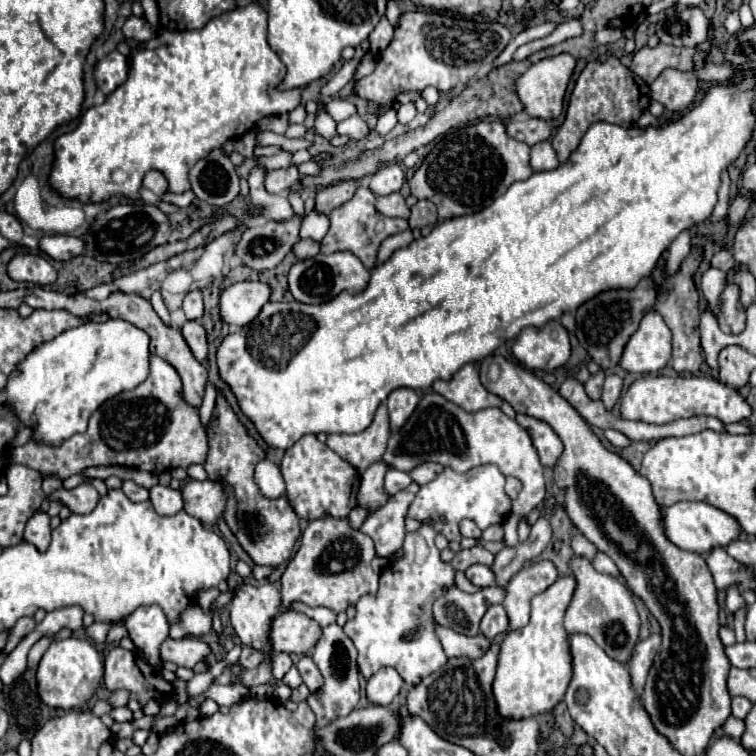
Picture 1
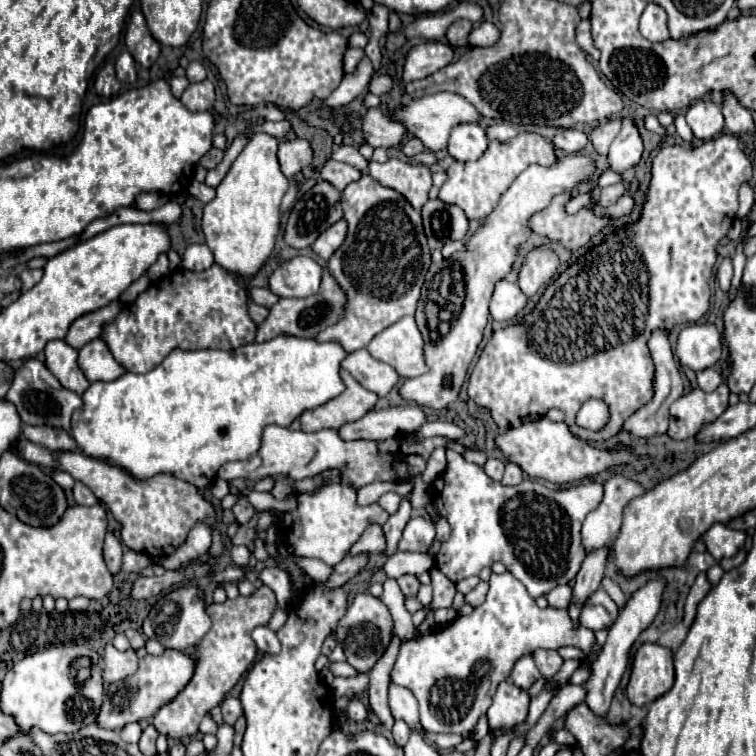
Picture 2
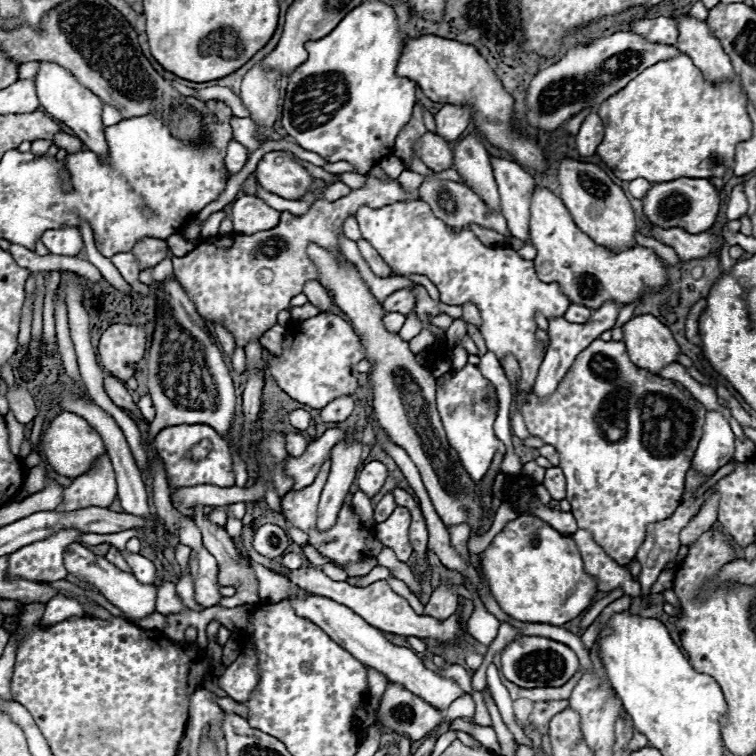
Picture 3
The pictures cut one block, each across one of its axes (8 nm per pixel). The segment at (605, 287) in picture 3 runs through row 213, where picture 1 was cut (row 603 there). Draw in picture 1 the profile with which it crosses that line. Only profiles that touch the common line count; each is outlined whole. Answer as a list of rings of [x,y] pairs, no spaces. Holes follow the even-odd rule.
[[[558,578],[548,590],[532,598],[530,622],[510,632],[500,644],[496,678],[492,684],[498,714],[506,720],[520,720],[550,712],[562,698],[570,684],[572,662],[568,652],[568,632],[562,618],[572,600],[574,578]]]

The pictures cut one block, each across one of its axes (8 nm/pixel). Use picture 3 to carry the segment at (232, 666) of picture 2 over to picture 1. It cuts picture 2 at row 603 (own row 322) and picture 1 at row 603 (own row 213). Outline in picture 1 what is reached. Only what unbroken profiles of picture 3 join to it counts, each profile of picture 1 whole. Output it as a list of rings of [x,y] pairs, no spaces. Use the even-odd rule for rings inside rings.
[[[324,516],[310,520],[302,534],[302,546],[282,574],[282,608],[292,600],[306,602],[308,606],[326,606],[334,612],[356,606],[364,594],[378,592],[378,574],[374,574],[370,566],[374,554],[374,542],[370,536],[352,528],[348,518],[338,520]]]

